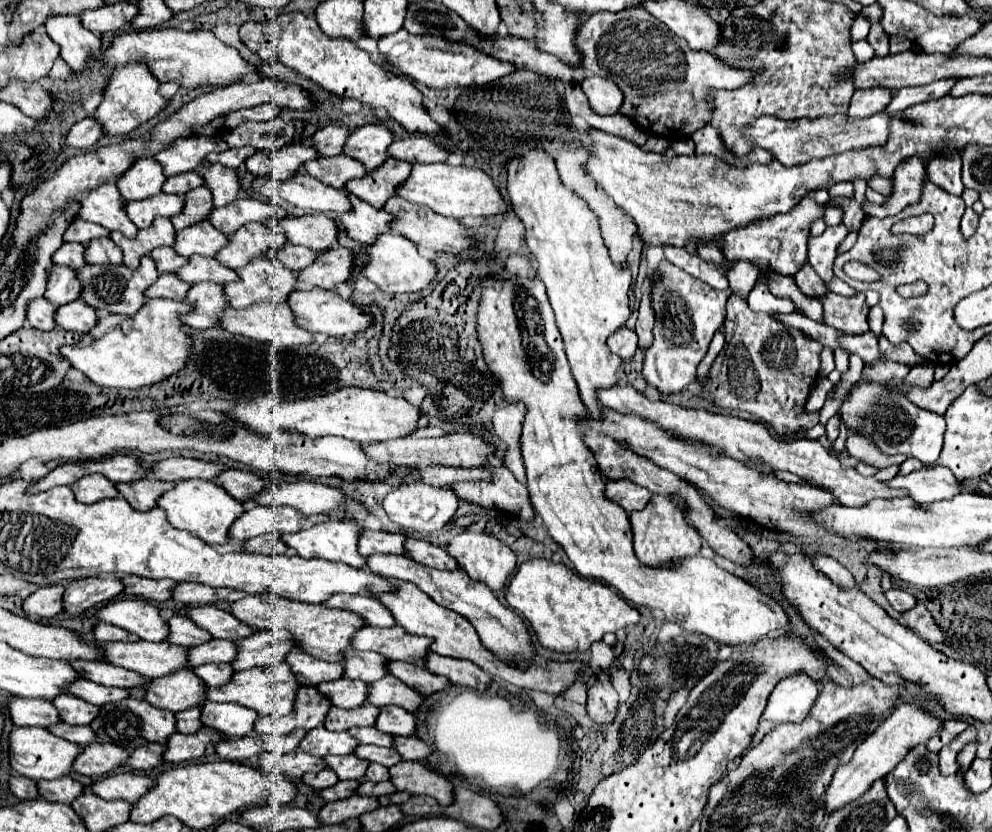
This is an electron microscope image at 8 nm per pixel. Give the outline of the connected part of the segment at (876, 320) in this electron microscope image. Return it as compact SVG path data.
M873 306L873 308L869 310L869 326L871 326L871 332L873 332L875 336L881 334L881 324L883 324L883 312L881 312L879 306Z

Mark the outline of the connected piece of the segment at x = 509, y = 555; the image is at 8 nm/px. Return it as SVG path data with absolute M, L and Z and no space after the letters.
M463 532L459 536L455 536L449 546L447 552L459 562L459 566L477 582L485 582L487 588L491 588L493 592L501 592L509 580L509 576L513 574L515 566L517 566L517 556L515 552L501 544L497 538L487 536L487 534L475 534L475 532Z

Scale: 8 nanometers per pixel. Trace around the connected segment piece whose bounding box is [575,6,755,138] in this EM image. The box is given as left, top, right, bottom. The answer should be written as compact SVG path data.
M641 6L625 8L619 12L591 14L589 18L585 18L579 24L579 30L575 32L575 46L579 46L579 52L583 54L581 66L587 72L601 76L601 78L613 76L613 82L619 86L619 90L625 96L619 112L623 116L631 118L641 130L647 130L655 136L669 136L671 138L673 134L679 134L679 132L699 130L711 118L713 106L711 106L709 96L707 96L707 92L711 88L733 90L733 88L739 88L745 82L749 82L751 76L755 76L753 70L737 70L733 66L723 64L713 54L707 54L701 50L691 50L687 46L687 42L683 42L683 38L679 38L671 30L667 30L667 26L663 26L663 22L653 18Z

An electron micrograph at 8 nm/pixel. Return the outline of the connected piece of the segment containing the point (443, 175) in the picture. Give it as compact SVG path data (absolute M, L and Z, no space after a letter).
M413 164L411 176L397 186L397 194L413 204L429 206L433 212L463 218L463 216L493 216L507 210L493 180L479 168L449 166L449 164Z

